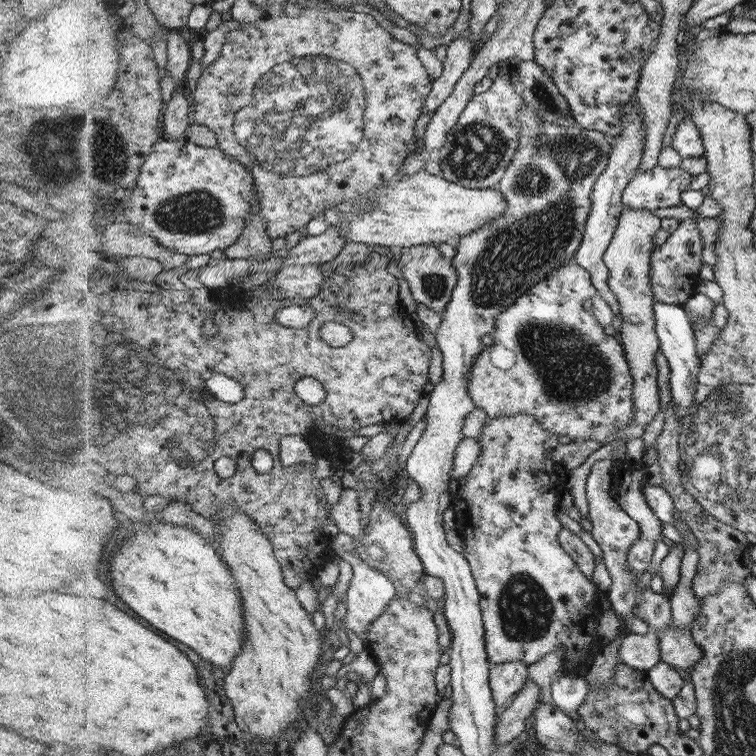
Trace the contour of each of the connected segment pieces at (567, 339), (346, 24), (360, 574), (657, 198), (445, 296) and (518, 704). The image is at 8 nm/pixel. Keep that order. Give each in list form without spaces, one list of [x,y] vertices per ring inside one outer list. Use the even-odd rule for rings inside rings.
[[[575,261],[568,262],[564,266],[560,266],[558,270],[552,270],[548,276],[544,277],[544,280],[537,282],[536,286],[532,286],[526,294],[518,299],[509,309],[500,314],[497,318],[496,329],[494,330],[494,341],[491,345],[484,347],[483,352],[479,354],[474,361],[472,371],[469,376],[469,390],[470,396],[475,402],[478,408],[482,408],[487,413],[489,418],[498,418],[499,416],[514,416],[525,412],[531,414],[537,421],[545,427],[546,432],[557,434],[557,436],[567,436],[572,440],[606,440],[612,435],[622,434],[622,430],[628,425],[633,425],[633,418],[635,418],[635,402],[634,402],[634,379],[633,374],[630,374],[628,370],[628,364],[626,364],[626,358],[624,358],[624,351],[620,342],[614,340],[612,336],[604,334],[600,322],[597,318],[592,316],[592,312],[586,312],[584,310],[584,302],[592,296],[596,296],[596,287],[590,284],[590,276],[586,272],[585,268],[578,266]]]
[[[307,9],[299,17],[288,17],[284,14],[277,18],[267,17],[266,20],[254,21],[251,25],[244,22],[240,30],[227,34],[224,39],[220,57],[203,70],[195,94],[194,122],[207,125],[216,132],[219,147],[228,154],[234,155],[245,163],[256,174],[260,192],[261,214],[266,219],[268,232],[272,240],[286,237],[308,226],[314,218],[322,217],[332,204],[345,204],[353,198],[359,198],[377,186],[394,183],[402,176],[403,162],[417,147],[416,120],[422,114],[422,106],[432,92],[432,80],[417,55],[418,47],[402,43],[401,39],[386,32],[372,15],[336,9]],[[398,116],[400,123],[394,124],[390,118]]]
[[[344,551],[337,554],[338,557],[348,561],[353,569],[353,577],[350,580],[348,590],[344,597],[346,604],[346,614],[344,618],[344,626],[350,628],[356,636],[361,636],[362,632],[366,632],[371,622],[378,618],[379,614],[389,605],[389,602],[397,596],[395,584],[388,576],[377,571],[376,568],[370,566],[358,557],[354,557],[350,552]]]
[[[656,165],[650,170],[640,170],[635,173],[622,193],[622,202],[626,209],[654,210],[658,208],[680,205],[680,193],[690,188],[695,176],[680,167],[662,168]]]
[[[437,245],[401,247],[400,251],[400,259],[397,262],[398,269],[400,269],[403,278],[409,282],[414,301],[424,304],[428,310],[438,311],[442,314],[451,300],[456,283],[459,281],[454,266],[449,260],[443,259]]]
[[[528,677],[523,687],[512,698],[513,701],[497,716],[496,725],[494,725],[494,744],[496,746],[503,746],[510,743],[524,732],[526,719],[530,717],[530,714],[534,711],[534,707],[538,703],[541,703],[541,698],[538,697],[538,694],[540,694],[540,687],[531,677]]]

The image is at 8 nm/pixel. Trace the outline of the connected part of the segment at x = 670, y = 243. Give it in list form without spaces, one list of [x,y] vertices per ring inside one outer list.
[[[684,218],[677,230],[670,234],[666,242],[656,247],[654,252],[651,252],[651,290],[653,298],[658,303],[683,307],[692,296],[698,293],[701,284],[699,273],[703,265],[703,248],[704,242],[700,238],[696,222],[692,218]]]

